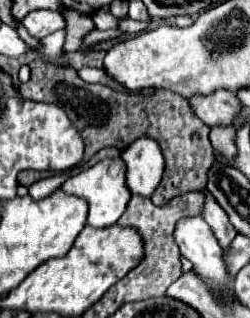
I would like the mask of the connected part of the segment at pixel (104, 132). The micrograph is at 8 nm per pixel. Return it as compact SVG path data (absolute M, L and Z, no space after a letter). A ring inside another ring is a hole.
M39 59L29 63L29 67L31 67L31 79L19 85L19 93L25 99L55 103L65 109L65 113L69 115L69 119L73 121L73 125L77 127L77 131L85 141L85 153L83 153L85 163L91 159L93 153L97 153L103 147L117 147L123 151L135 139L151 137L159 143L165 157L163 179L151 197L155 205L165 205L171 197L191 189L205 189L207 169L215 161L215 151L209 141L211 129L195 115L195 111L191 109L185 97L179 97L175 93L165 93L163 89L157 89L153 97L141 97L141 95L131 97L117 93L99 83L97 85L85 83L75 69L55 67Z

